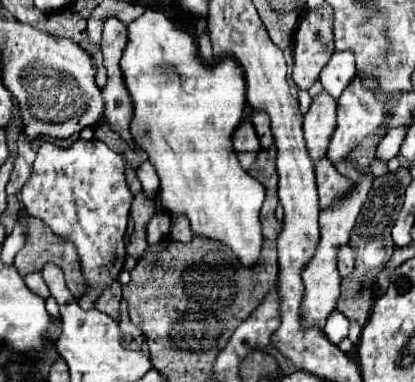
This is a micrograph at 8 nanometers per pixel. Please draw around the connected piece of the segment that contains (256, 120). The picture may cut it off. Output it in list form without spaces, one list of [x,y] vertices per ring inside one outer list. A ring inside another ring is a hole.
[[[255,111],[253,113],[253,125],[255,125],[255,131],[261,139],[261,147],[267,149],[273,145],[273,133],[271,133],[271,119],[267,113],[263,111]]]

